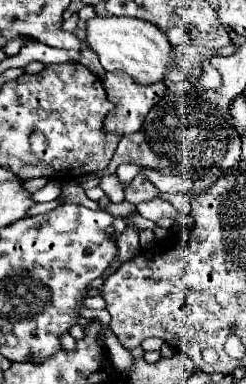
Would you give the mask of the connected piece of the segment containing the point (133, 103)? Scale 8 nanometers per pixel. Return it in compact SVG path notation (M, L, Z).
M105 73L101 81L109 101L115 105L103 123L103 131L117 135L135 133L149 109L165 95L167 89L163 83L137 85L129 75L123 73Z

